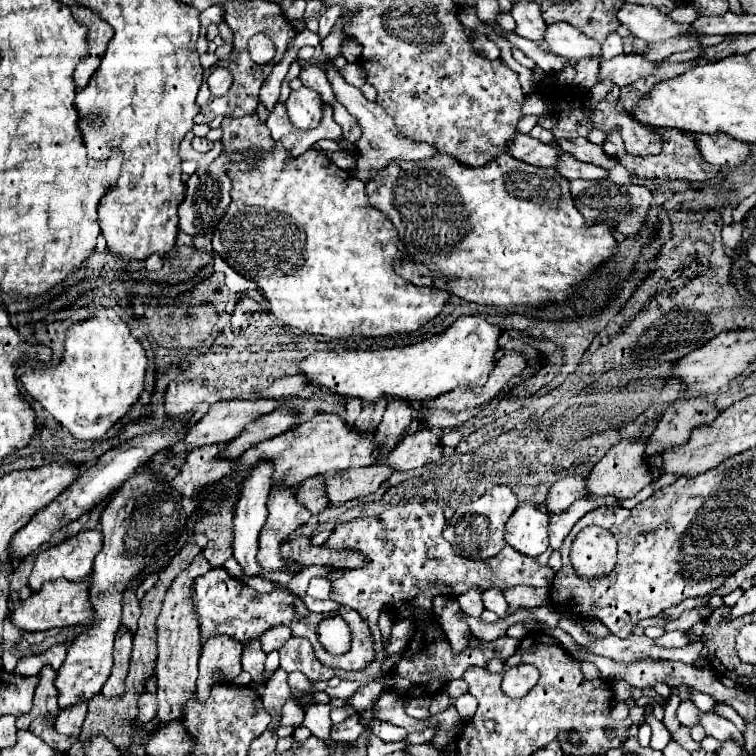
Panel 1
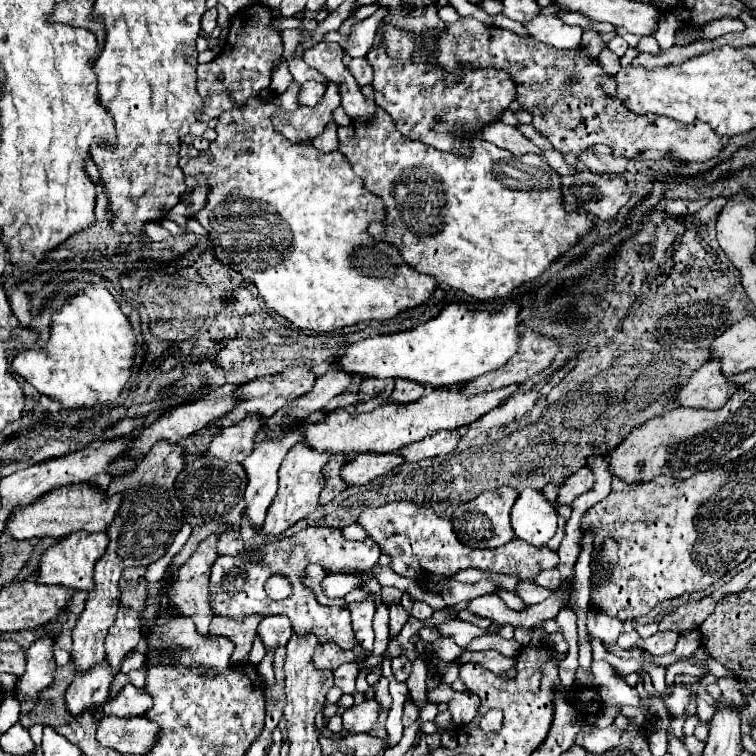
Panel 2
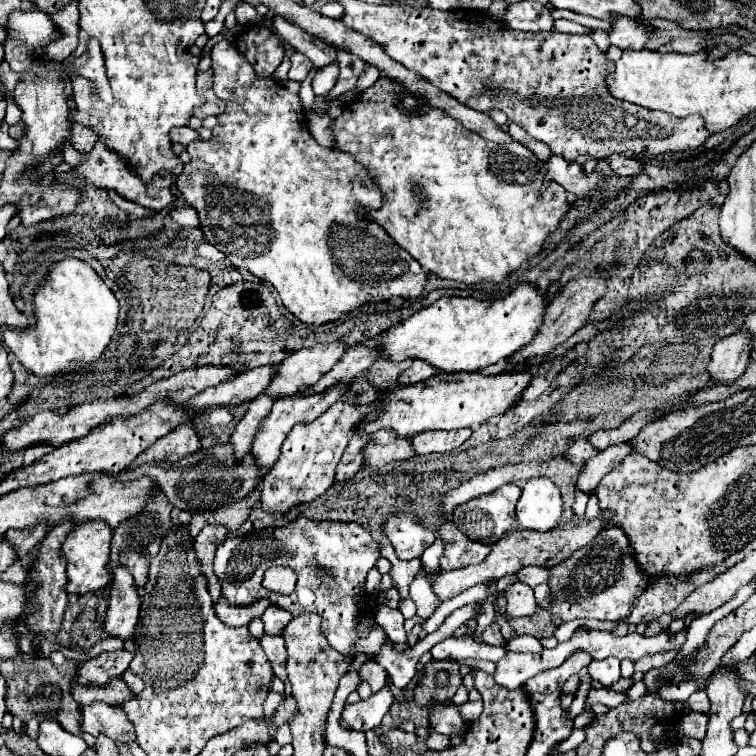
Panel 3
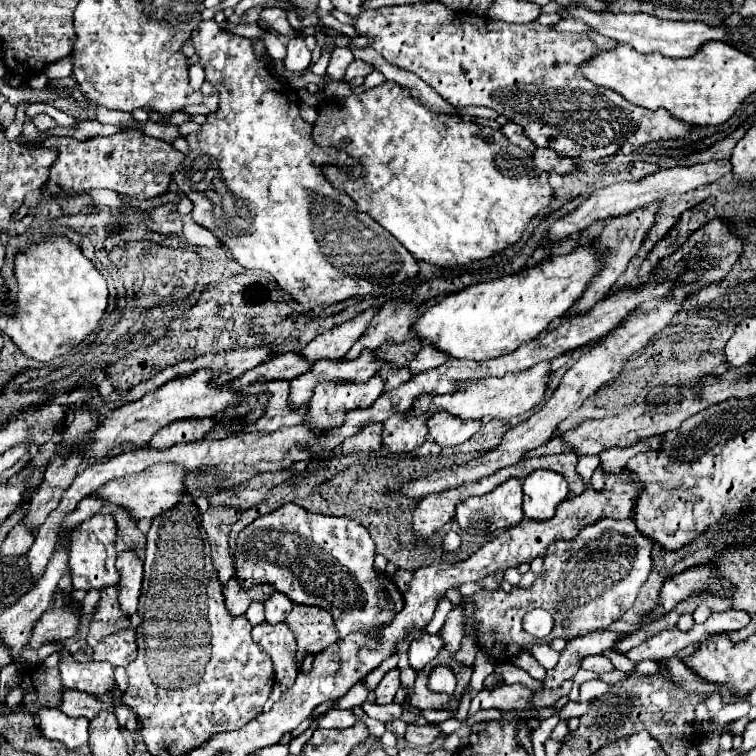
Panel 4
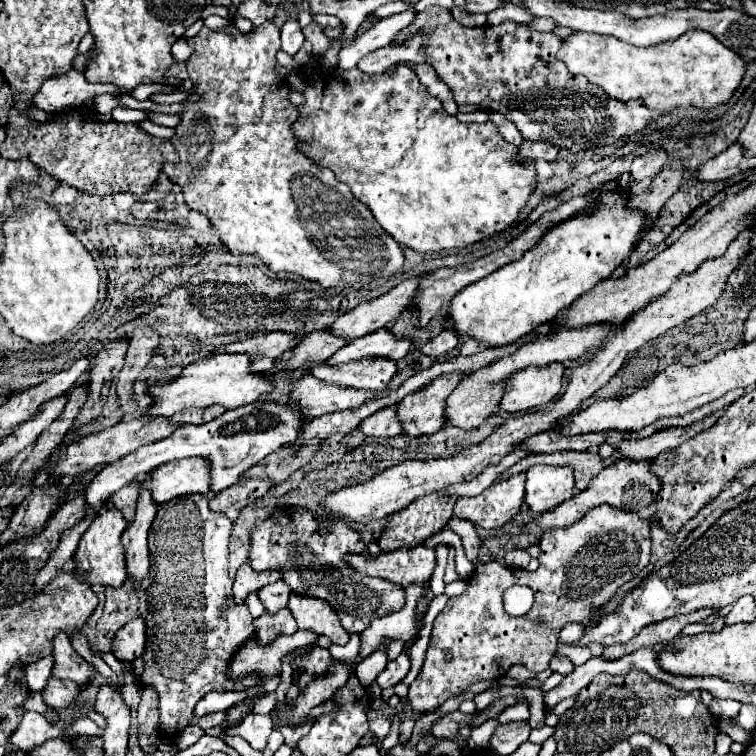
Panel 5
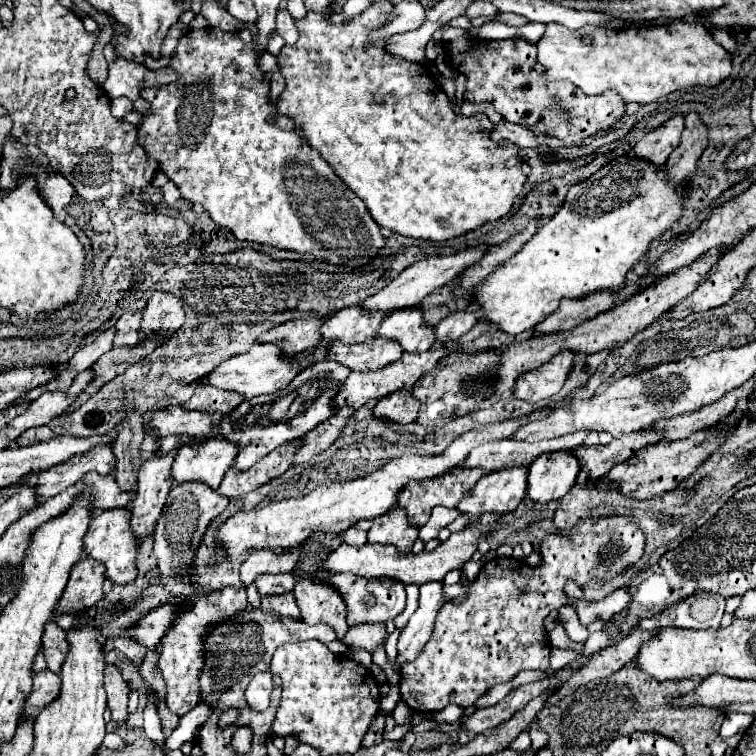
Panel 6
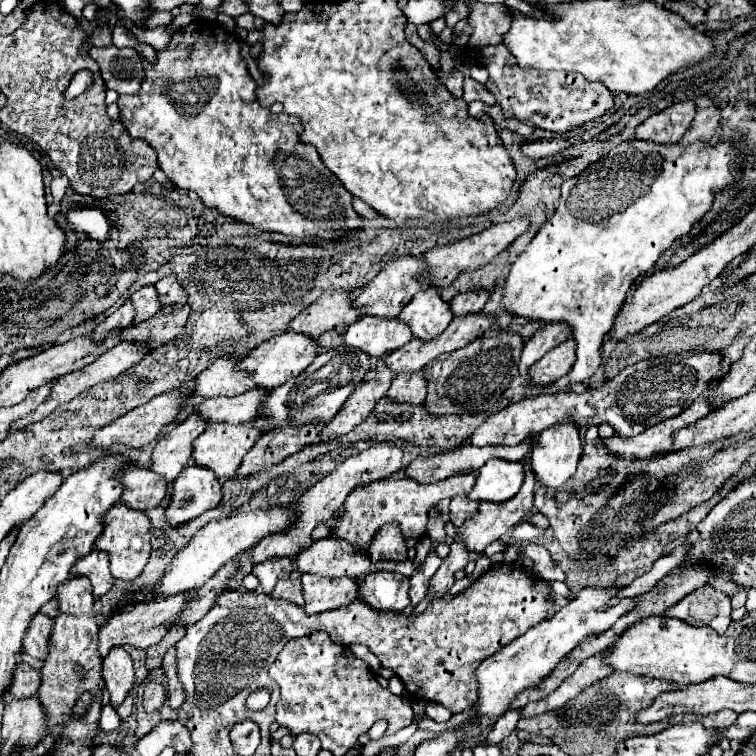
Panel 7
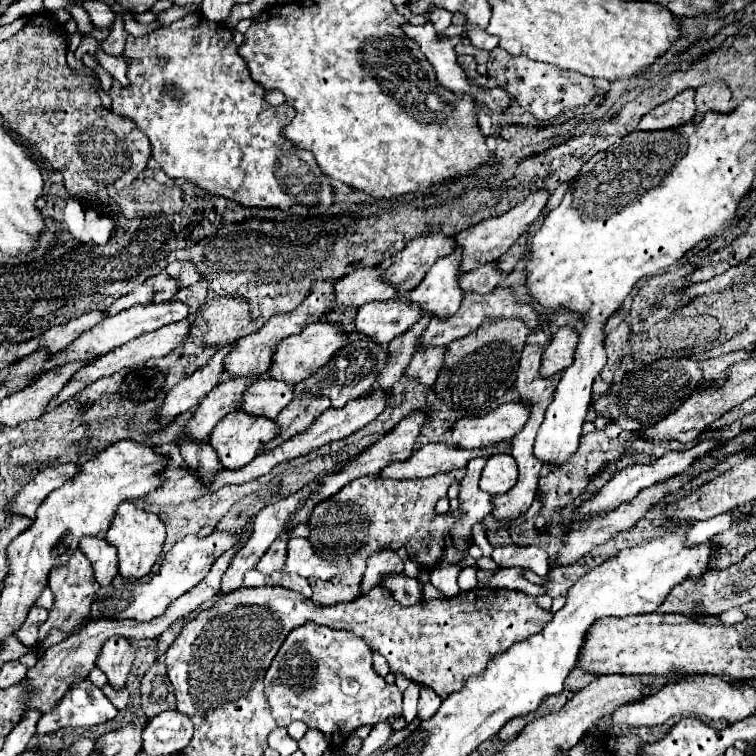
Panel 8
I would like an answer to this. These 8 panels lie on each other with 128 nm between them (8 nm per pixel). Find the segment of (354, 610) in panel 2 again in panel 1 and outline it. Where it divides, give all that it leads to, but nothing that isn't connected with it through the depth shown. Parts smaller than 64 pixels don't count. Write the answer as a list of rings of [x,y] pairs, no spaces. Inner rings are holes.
[[[426,498],[402,500],[394,508],[382,512],[380,516],[366,516],[338,525],[326,541],[328,547],[342,550],[348,546],[362,550],[368,556],[368,564],[360,570],[346,570],[346,572],[344,569],[347,568],[334,568],[338,570],[338,578],[332,580],[334,586],[332,600],[350,606],[362,616],[362,620],[368,622],[374,636],[376,658],[363,671],[328,668],[324,664],[318,664],[308,640],[290,638],[280,648],[280,668],[284,668],[286,672],[300,670],[310,680],[330,680],[334,676],[340,676],[342,680],[360,681],[362,688],[370,680],[378,680],[380,664],[386,658],[386,650],[380,642],[380,630],[376,624],[380,610],[392,608],[396,614],[404,618],[406,616],[420,618],[418,612],[420,614],[422,610],[430,612],[432,598],[438,594],[456,598],[458,594],[466,592],[470,586],[506,588],[516,584],[526,584],[526,586],[552,584],[556,572],[550,566],[542,566],[534,556],[524,556],[512,550],[512,546],[508,544],[498,552],[498,556],[492,556],[492,560],[464,560],[462,556],[456,556],[454,548],[442,536],[444,526],[446,518],[440,506]]]

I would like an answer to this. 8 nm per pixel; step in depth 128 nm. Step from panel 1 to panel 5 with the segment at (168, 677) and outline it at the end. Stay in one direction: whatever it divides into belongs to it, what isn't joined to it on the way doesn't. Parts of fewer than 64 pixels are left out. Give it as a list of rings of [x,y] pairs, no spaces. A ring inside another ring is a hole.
[[[240,480],[240,482],[236,482],[236,486],[228,486],[228,488],[224,488],[224,492],[218,492],[210,500],[210,508],[224,512],[234,522],[238,512],[246,504],[264,496],[270,490],[270,486],[272,484],[268,484],[268,480]]]

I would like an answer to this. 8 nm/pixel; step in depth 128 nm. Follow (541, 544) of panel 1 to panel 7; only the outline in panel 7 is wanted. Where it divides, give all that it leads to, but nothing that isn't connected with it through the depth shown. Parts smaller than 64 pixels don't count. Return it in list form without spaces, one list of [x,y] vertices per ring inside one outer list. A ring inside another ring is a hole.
[[[566,420],[540,432],[530,454],[530,464],[542,486],[558,488],[576,472],[580,454],[580,428],[576,428],[572,420]]]

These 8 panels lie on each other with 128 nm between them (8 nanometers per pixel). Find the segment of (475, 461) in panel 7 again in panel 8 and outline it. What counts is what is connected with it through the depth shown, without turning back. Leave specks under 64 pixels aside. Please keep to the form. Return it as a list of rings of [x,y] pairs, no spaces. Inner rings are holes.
[[[500,442],[496,446],[488,446],[482,450],[464,450],[448,444],[426,444],[418,452],[414,452],[408,460],[392,462],[380,470],[382,478],[396,480],[412,480],[412,478],[428,478],[438,472],[450,472],[454,468],[466,466],[468,460],[476,456],[490,456],[496,452],[510,452],[508,442]]]

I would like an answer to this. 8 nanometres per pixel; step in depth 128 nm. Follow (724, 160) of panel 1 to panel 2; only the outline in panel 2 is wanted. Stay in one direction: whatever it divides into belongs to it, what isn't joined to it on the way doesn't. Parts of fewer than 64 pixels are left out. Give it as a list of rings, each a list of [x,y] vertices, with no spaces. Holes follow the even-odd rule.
[[[470,16],[446,24],[440,34],[422,32],[416,36],[392,22],[382,22],[380,28],[384,28],[384,48],[388,56],[396,56],[396,60],[408,60],[408,56],[416,52],[416,44],[420,44],[420,48],[432,48],[432,44],[436,44],[436,64],[440,64],[448,76],[456,76],[460,64],[508,72],[516,84],[516,102],[522,110],[532,114],[536,132],[546,136],[572,166],[578,164],[576,156],[584,152],[584,148],[592,148],[592,144],[606,144],[612,148],[614,156],[630,160],[662,160],[674,156],[684,162],[706,162],[724,148],[724,138],[712,132],[704,122],[680,124],[666,116],[640,116],[624,108],[616,98],[616,78],[608,76],[598,60],[588,60],[588,54],[582,48],[552,48],[550,44],[540,44],[540,40],[534,40],[532,36],[486,26]]]

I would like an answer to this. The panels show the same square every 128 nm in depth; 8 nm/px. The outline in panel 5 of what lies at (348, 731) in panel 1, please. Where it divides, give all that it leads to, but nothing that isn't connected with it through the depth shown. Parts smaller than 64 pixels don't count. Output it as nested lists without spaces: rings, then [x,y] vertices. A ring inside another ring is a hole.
[[[418,630],[418,634],[416,634],[412,640],[406,640],[406,642],[404,642],[404,648],[402,648],[400,656],[398,656],[396,660],[392,660],[392,662],[386,666],[386,670],[377,676],[376,682],[380,688],[385,689],[392,687],[394,684],[398,684],[398,682],[408,674],[408,670],[410,670],[408,650],[410,650],[410,646],[416,642],[418,636],[420,636],[420,630]]]

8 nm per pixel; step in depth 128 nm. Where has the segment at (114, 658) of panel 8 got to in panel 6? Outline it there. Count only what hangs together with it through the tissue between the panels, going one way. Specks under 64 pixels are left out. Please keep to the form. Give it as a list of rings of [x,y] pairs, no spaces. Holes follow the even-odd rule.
[[[108,664],[104,670],[104,688],[108,694],[108,708],[112,712],[112,720],[116,722],[124,722],[128,712],[126,712],[126,704],[128,704],[128,682],[122,678],[122,672],[116,664]]]

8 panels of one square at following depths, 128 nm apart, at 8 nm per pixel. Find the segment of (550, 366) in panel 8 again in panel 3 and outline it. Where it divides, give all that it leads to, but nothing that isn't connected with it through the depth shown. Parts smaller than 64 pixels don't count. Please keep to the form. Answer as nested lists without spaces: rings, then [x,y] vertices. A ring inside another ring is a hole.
[[[444,372],[424,380],[424,384],[410,384],[408,388],[400,386],[386,394],[384,404],[380,406],[384,414],[378,420],[360,426],[362,432],[372,434],[382,428],[394,428],[398,436],[414,436],[424,430],[452,430],[464,426],[476,426],[490,418],[510,412],[518,402],[526,386],[530,384],[532,374],[526,372],[502,372],[502,374],[480,374],[480,372],[458,372],[444,376]]]

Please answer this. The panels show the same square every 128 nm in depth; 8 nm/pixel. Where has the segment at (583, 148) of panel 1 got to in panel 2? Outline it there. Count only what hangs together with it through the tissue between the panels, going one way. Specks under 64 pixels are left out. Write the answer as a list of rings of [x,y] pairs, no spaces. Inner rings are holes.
[[[600,144],[592,146],[588,152],[580,156],[580,162],[586,164],[586,168],[594,174],[622,174],[626,172],[628,158],[614,158],[610,156],[610,150],[606,148],[600,152]]]

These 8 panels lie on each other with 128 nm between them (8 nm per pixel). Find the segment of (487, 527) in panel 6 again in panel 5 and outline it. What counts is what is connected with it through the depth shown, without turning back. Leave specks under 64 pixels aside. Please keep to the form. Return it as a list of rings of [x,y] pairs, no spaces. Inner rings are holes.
[[[426,546],[380,552],[378,556],[348,554],[346,564],[362,576],[380,576],[394,584],[426,584],[436,568],[436,550]]]

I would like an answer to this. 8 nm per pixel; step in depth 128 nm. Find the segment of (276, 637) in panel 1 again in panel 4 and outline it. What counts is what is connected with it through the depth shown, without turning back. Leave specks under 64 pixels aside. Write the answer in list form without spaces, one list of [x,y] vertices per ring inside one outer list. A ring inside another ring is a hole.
[[[274,592],[266,602],[266,622],[268,624],[278,624],[278,622],[284,622],[288,612],[292,610],[292,600],[288,600],[282,592]]]

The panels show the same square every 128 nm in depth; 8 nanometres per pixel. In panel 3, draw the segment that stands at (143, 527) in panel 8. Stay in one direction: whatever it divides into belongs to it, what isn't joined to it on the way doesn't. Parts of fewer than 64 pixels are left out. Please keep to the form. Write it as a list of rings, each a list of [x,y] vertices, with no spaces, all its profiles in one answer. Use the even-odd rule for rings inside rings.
[[[88,520],[88,524],[76,524],[74,530],[62,544],[62,554],[68,562],[68,594],[88,594],[102,590],[108,584],[108,544],[112,540],[112,528],[108,524],[100,524],[100,520]]]

